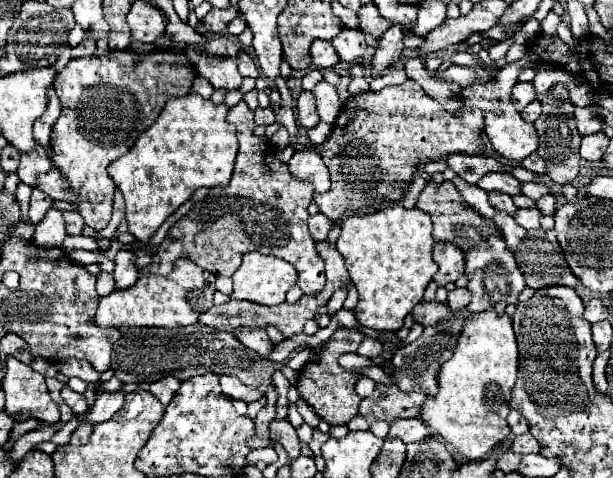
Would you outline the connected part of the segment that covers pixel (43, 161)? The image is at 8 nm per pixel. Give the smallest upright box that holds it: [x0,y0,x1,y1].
[18,144,52,186]

